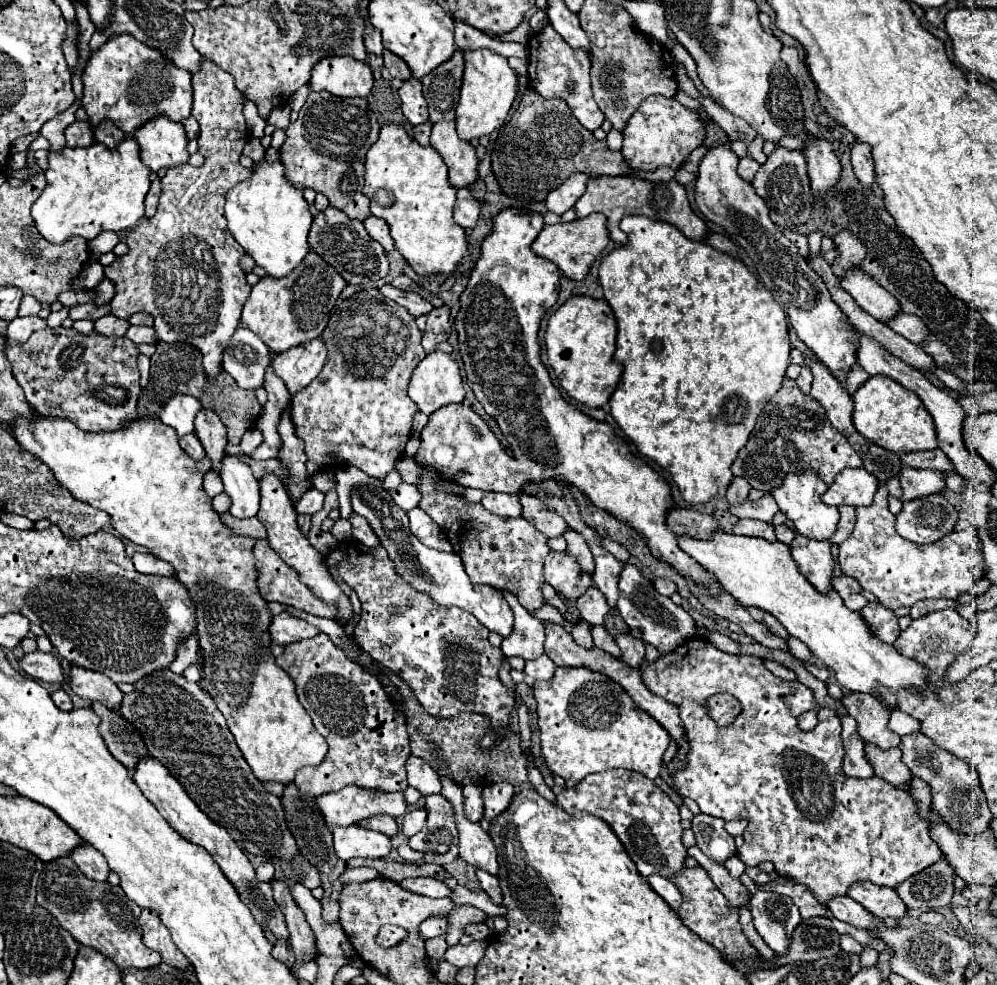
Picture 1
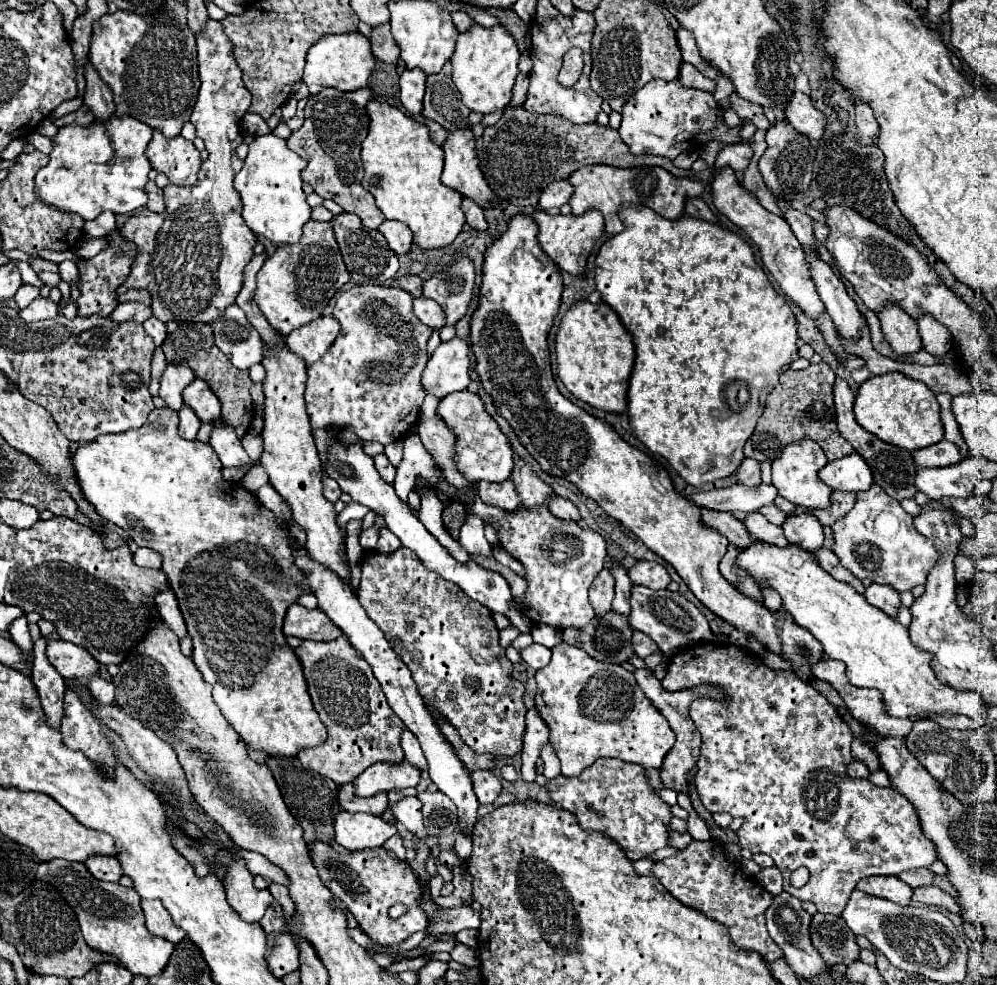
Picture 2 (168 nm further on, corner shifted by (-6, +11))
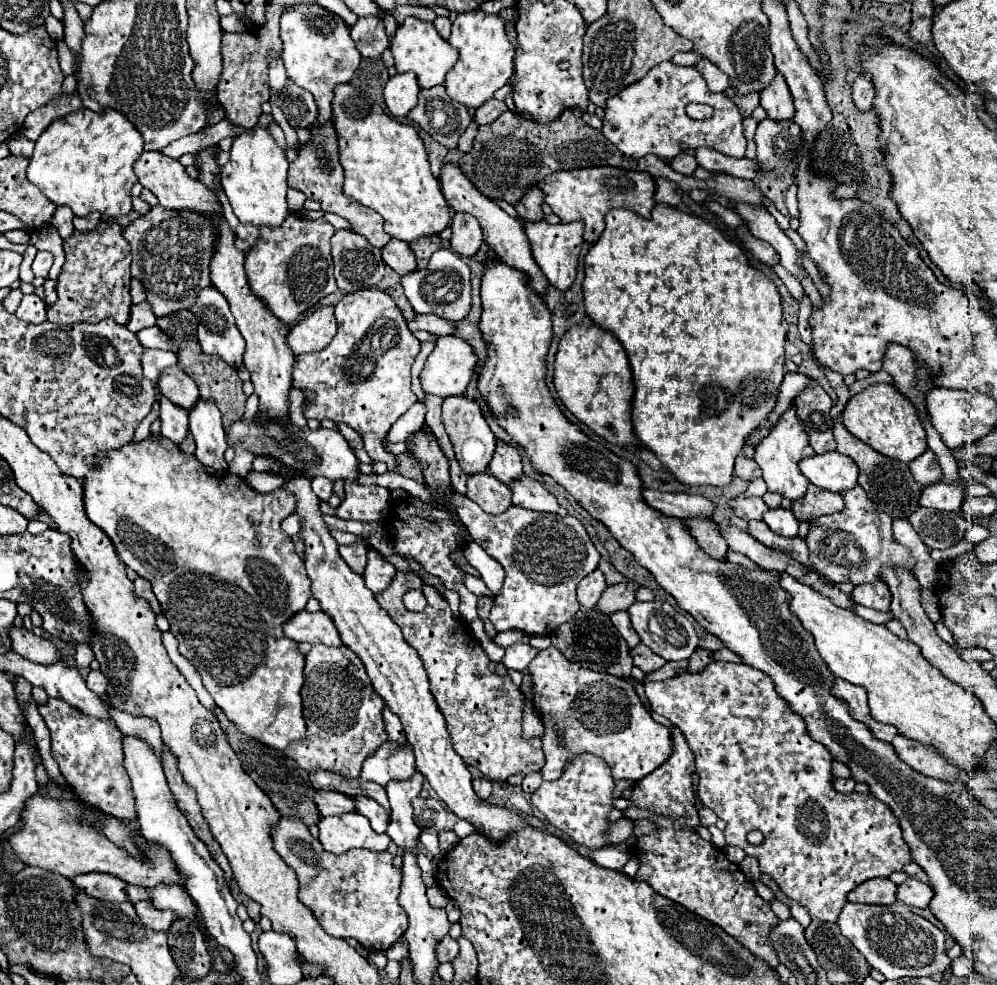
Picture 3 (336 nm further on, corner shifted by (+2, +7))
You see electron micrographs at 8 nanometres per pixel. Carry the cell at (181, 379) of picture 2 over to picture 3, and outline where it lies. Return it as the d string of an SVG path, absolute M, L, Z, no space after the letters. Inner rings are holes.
M143 349L141 355L141 365L143 365L143 375L157 383L159 371L163 367L173 367L177 363L177 355L173 351L161 351L161 349Z

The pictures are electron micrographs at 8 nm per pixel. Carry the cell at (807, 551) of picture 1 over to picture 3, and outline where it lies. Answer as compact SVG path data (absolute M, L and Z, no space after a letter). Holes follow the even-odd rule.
M777 507L777 509L769 509L763 515L763 521L771 527L771 531L779 533L781 537L797 537L797 529L799 523L795 519L795 515L789 509Z

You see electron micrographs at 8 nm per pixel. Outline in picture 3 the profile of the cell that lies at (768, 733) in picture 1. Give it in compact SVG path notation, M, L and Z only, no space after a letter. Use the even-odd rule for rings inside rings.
M711 661L701 673L681 673L677 677L665 679L665 681L645 681L645 695L651 703L651 709L663 717L667 717L675 727L681 729L681 733L685 735L693 755L695 755L695 763L697 763L697 775L699 775L699 787L697 787L697 795L701 799L701 803L709 809L713 809L717 813L719 819L723 819L727 823L725 827L725 841L727 845L735 845L741 847L747 855L755 857L759 861L759 867L763 873L771 875L775 879L775 883L779 885L779 889L793 901L801 903L803 907L807 907L811 919L817 921L831 921L835 923L843 905L847 903L847 893L853 891L857 885L861 885L863 881L871 879L871 877L889 877L893 871L901 871L903 865L911 863L911 855L909 855L909 847L901 837L901 827L899 821L891 815L891 809L885 803L879 803L875 797L871 795L859 795L859 793L837 793L833 789L833 777L831 777L831 753L827 751L827 747L823 747L821 743L813 741L807 731L805 731L805 723L801 715L795 715L791 709L787 709L787 703L779 697L779 693L775 691L771 679L767 675L763 675L763 671L757 671L749 665L743 663L725 663L725 661ZM749 831L761 831L765 835L765 841L761 845L749 845L745 835Z

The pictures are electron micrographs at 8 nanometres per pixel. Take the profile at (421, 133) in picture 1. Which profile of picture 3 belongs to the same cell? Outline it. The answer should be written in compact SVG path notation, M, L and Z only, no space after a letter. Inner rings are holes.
M419 131L419 135L423 140L428 153L428 159L430 162L430 168L433 175L438 178L441 171L441 165L443 163L443 157L447 155L448 148L433 141L430 135L427 135L425 131Z

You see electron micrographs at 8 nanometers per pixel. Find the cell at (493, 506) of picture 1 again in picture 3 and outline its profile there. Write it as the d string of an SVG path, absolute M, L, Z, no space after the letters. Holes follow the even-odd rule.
M475 473L469 475L467 481L467 497L475 501L485 513L499 515L511 507L511 493L501 483L489 473Z

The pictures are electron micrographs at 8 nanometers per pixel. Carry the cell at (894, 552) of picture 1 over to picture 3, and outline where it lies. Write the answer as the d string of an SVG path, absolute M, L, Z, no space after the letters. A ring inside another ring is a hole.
M857 485L853 489L841 491L841 497L845 501L843 511L833 513L833 515L821 515L821 517L809 521L809 533L807 533L805 541L807 541L807 547L809 547L809 563L817 569L817 573L821 573L831 583L851 581L853 585L859 585L859 583L881 579L881 567L883 565L891 565L891 567L901 565L901 567L907 567L909 571L913 571L915 561L909 555L909 549L905 549L903 545L883 545L885 537L891 537L891 533L887 531L887 535L883 535L883 531L881 531L881 513L869 501L863 487Z

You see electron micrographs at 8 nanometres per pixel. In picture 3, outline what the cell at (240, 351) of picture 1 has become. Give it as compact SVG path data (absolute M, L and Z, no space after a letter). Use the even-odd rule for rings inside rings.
M215 287L199 289L199 293L195 297L195 305L191 307L191 313L197 319L197 339L199 339L201 349L205 353L219 355L225 363L229 363L233 367L239 367L243 363L245 343L243 343L243 337L239 335L239 329L235 327L235 319L231 319L227 299L223 299L223 295Z

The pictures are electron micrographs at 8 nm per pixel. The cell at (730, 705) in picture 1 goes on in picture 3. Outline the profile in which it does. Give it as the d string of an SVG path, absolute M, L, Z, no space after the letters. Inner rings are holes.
M675 727L671 735L675 743L671 759L667 759L663 767L655 769L645 779L639 779L639 783L633 785L633 793L629 797L635 807L647 809L657 815L657 819L653 821L657 825L657 831L637 839L635 857L639 859L639 869L635 873L635 879L649 883L659 895L719 925L753 955L761 957L771 967L777 967L779 957L771 945L769 933L779 923L779 919L771 911L771 905L755 893L753 883L743 875L739 865L731 863L727 855L721 853L721 849L717 849L715 845L701 841L701 837L695 837L697 827L701 825L693 791L695 761L683 733Z

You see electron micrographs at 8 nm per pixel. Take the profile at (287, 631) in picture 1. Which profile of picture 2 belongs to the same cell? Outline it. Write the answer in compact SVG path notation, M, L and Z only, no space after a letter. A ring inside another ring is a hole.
M293 603L287 609L283 633L295 635L299 639L313 639L313 641L337 639L341 635L339 627L335 627L335 623L321 609L305 609L297 603Z

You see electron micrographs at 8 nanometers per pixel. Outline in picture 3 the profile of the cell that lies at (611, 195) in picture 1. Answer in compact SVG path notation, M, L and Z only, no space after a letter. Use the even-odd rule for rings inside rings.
M585 167L585 169L569 169L569 171L555 171L545 177L541 191L545 193L545 203L551 211L561 219L561 223L583 221L585 231L583 239L587 243L595 243L605 227L605 215L611 209L623 207L635 211L643 217L651 217L655 207L653 201L653 177L649 173L627 171L617 167Z

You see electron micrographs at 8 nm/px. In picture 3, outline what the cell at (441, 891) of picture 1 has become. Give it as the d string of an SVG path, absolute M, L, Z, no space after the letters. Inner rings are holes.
M433 885L427 889L427 897L429 897L429 905L437 907L437 909L445 909L449 905L449 899L445 895L445 891L439 885Z

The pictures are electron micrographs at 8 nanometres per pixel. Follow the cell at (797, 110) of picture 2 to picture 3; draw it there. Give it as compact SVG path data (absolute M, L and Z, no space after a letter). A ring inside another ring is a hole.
M777 73L773 77L773 81L769 83L769 87L765 87L761 93L761 107L767 111L767 115L773 119L773 121L787 121L787 119L793 119L793 113L795 113L795 107L791 103L791 93L789 93L789 87L783 79L781 73Z

